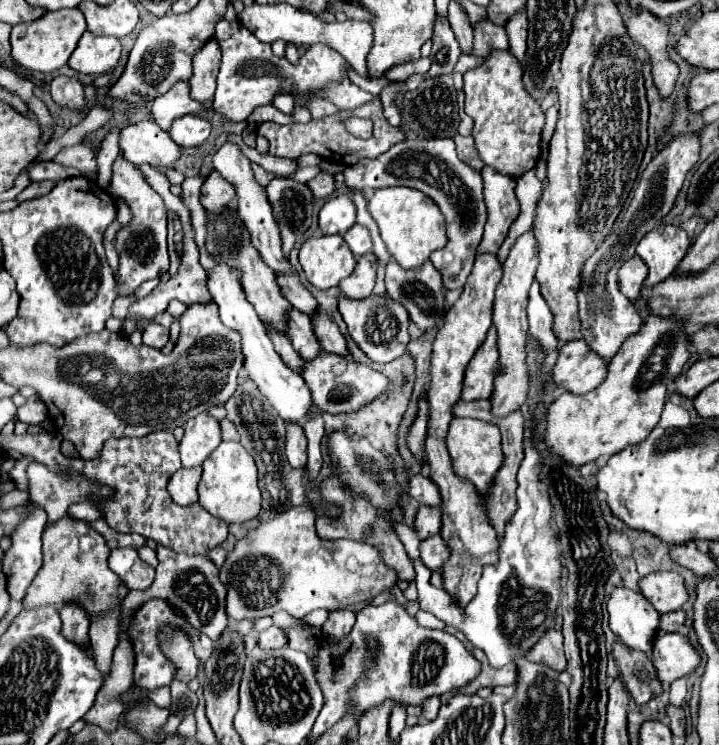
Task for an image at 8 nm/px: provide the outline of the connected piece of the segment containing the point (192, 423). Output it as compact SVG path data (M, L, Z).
M200 414L184 424L184 438L180 440L182 466L200 466L220 444L220 424L210 414Z

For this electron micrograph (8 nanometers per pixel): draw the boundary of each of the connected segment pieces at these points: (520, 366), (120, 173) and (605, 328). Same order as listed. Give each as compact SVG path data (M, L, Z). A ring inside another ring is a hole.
M532 230L524 232L516 244L512 246L502 270L504 276L496 288L496 300L492 308L492 324L498 328L498 348L500 348L500 366L502 372L496 378L496 388L492 394L492 412L496 416L506 416L518 408L524 406L524 398L528 392L528 368L526 368L526 302L528 302L528 290L534 280L538 260L536 260L536 236L532 236Z
M118 154L118 158L112 164L112 180L106 192L114 198L124 200L124 204L132 212L132 222L128 226L122 226L116 234L114 248L120 254L118 262L118 274L116 274L116 292L118 296L132 296L136 288L152 278L160 278L164 272L168 272L168 248L166 248L166 206L158 192L152 190L152 186L146 182L144 172L124 160L124 156Z
M680 136L674 142L670 142L664 150L660 150L654 160L644 170L634 196L630 200L630 206L626 208L626 214L622 222L618 222L618 228L614 234L610 234L602 246L598 248L600 254L594 254L586 260L582 270L582 284L578 292L578 308L580 308L580 320L582 320L582 336L588 342L588 346L598 352L602 358L610 360L622 342L638 332L640 326L640 314L636 308L632 308L632 300L624 298L618 286L618 270L624 264L624 260L632 258L636 252L636 244L640 238L650 232L652 228L662 224L662 218L670 212L674 206L674 200L684 184L686 174L690 168L698 162L698 150L700 142L698 136Z

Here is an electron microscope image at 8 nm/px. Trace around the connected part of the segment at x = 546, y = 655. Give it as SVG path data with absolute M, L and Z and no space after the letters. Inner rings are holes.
M550 628L534 644L534 648L528 652L526 660L540 662L540 664L554 668L556 672L562 672L566 668L566 656L564 656L564 648L562 648L562 632L556 628Z

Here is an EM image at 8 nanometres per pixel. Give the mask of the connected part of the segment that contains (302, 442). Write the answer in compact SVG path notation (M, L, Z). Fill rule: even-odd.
M288 424L286 426L286 456L292 468L304 470L308 462L306 454L306 436L302 432L302 426L298 424Z

